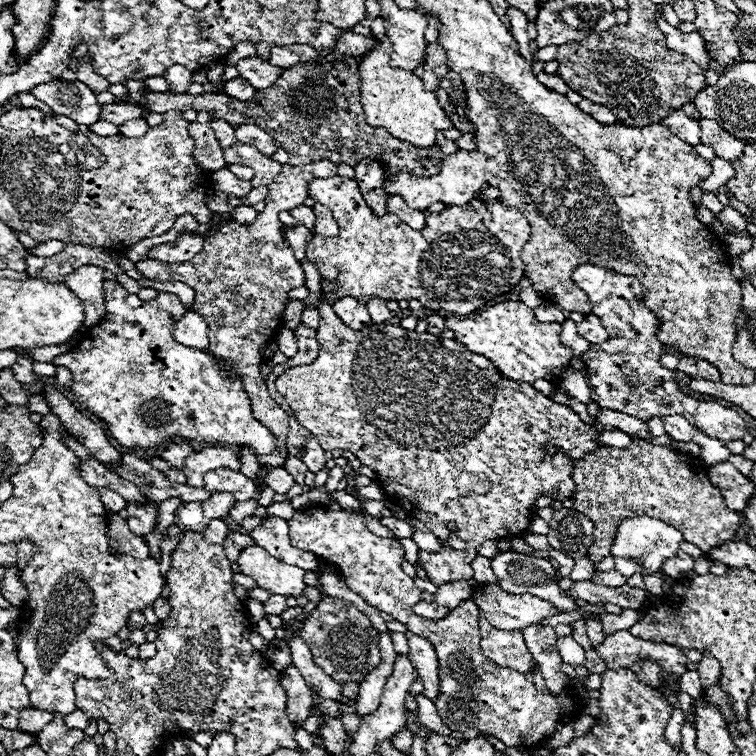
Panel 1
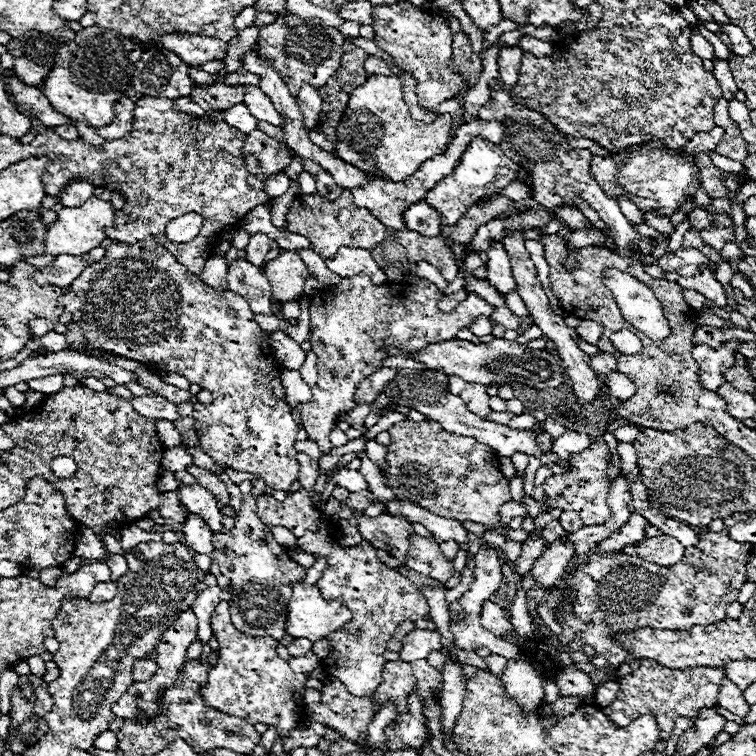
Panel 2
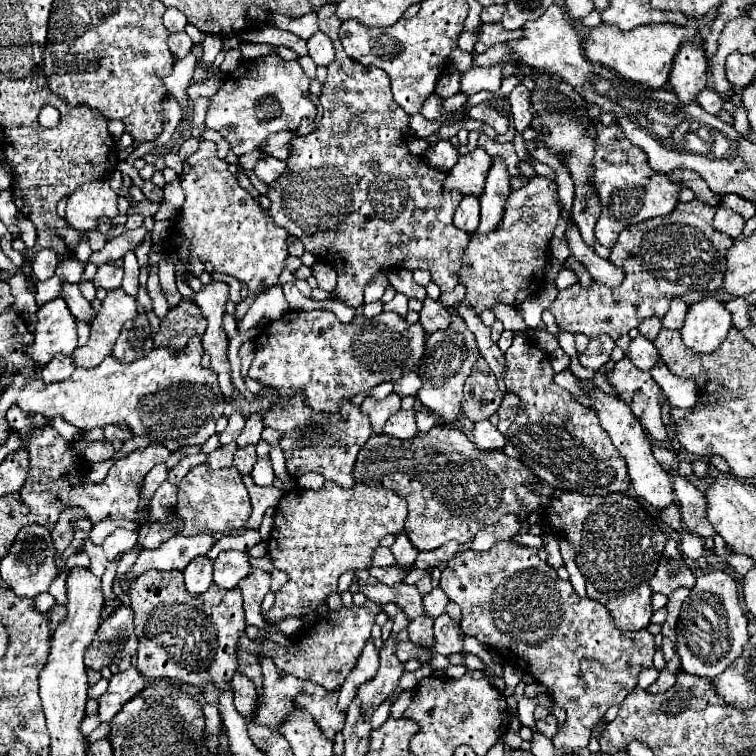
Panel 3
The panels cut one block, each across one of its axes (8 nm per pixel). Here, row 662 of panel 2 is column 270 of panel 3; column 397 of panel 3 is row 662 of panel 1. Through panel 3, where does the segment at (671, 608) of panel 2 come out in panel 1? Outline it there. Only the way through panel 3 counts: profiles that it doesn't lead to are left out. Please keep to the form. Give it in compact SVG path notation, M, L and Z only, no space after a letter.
M480 616L480 636L482 654L486 654L486 658L496 662L498 666L520 670L522 674L528 674L532 670L534 658L528 652L522 630L498 630Z

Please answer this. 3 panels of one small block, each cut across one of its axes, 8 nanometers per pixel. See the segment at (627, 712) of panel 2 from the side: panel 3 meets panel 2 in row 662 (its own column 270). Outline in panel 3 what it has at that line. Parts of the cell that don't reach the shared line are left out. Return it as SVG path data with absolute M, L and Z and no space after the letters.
M366 600L362 606L340 606L338 610L328 610L324 618L316 620L314 624L308 624L302 628L300 638L292 638L292 646L282 646L272 640L254 642L246 634L238 640L238 672L248 676L258 694L262 694L262 670L260 670L260 656L268 656L274 660L276 668L284 674L296 674L304 680L316 682L324 686L326 690L334 690L336 686L342 686L350 670L356 666L360 652L364 650L366 640L370 638L370 630L374 626L374 618L380 612L380 606Z

